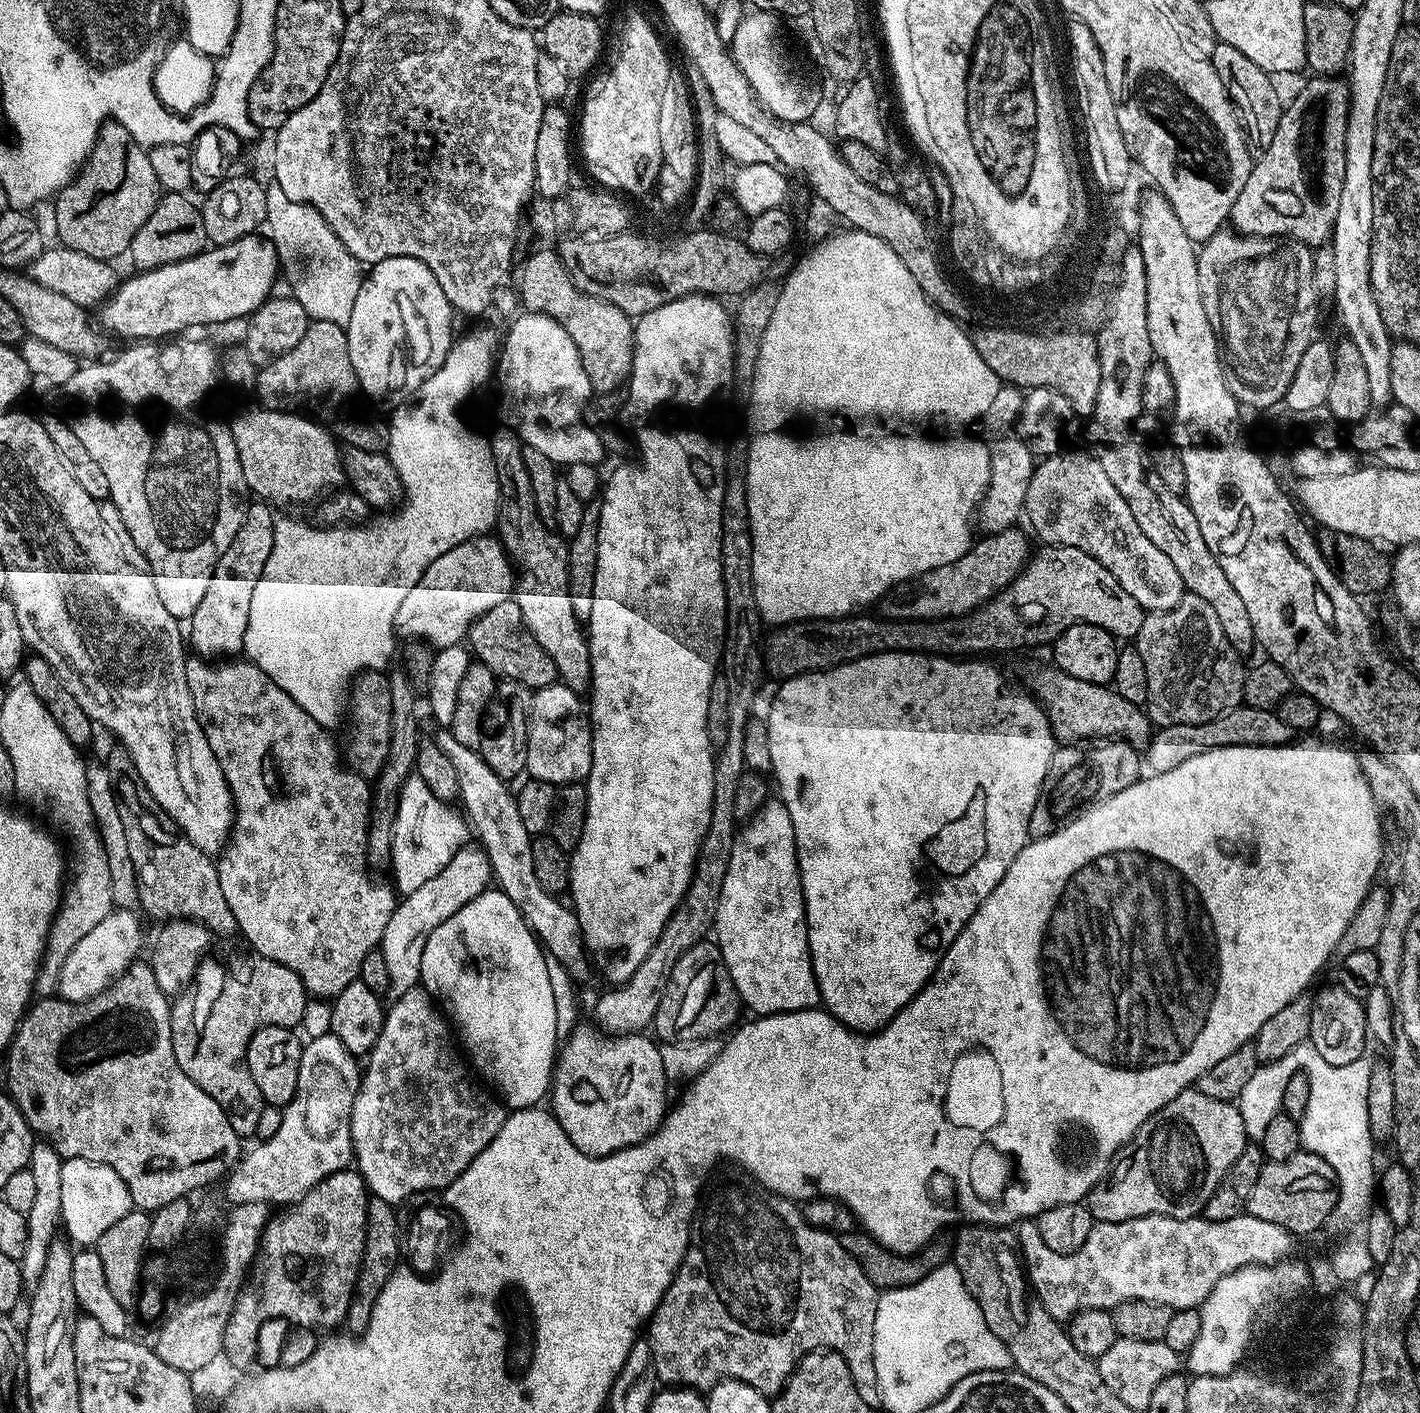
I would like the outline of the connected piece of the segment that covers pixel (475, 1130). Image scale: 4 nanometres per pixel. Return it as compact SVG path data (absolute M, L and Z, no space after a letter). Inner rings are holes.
M423 987L406 990L406 994L391 1001L390 1007L392 1009L389 1012L387 1009L379 1025L375 1044L367 1053L368 1069L365 1067L359 1077L360 1087L352 1107L352 1151L355 1167L371 1195L396 1206L399 1200L415 1192L449 1188L463 1174L466 1166L470 1166L470 1162L490 1146L498 1130L502 1130L506 1108L499 1099L491 1100L472 1081L473 1073L465 1057L458 1048L456 1053L452 1045L449 1021Z

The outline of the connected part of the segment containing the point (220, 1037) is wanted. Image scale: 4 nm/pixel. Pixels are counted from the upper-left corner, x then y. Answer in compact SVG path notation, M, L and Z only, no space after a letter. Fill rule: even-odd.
M213 947L208 955L200 960L194 981L196 993L192 996L192 1040L177 1043L176 1057L178 1066L202 1090L222 1106L222 1110L230 1118L230 1126L242 1138L255 1137L258 1120L266 1110L262 1094L258 1090L258 1082L248 1069L248 1046L254 1034L263 1028L278 1026L295 1029L296 1023L304 1016L304 996L306 989L298 974L286 966L273 960L267 960L252 950L243 952L240 948Z

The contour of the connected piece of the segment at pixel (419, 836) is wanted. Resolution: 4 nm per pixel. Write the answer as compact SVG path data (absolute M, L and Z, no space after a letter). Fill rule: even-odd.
M415 774L408 777L400 789L395 805L396 829L392 832L392 872L394 888L401 897L414 894L418 886L430 882L439 875L452 860L456 859L460 847L470 840L470 828L465 817L455 812L447 799L440 799ZM465 824L465 825L464 825ZM400 891L400 892L399 892Z

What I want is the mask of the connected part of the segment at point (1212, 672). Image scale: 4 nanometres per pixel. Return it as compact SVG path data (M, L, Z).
M1185 594L1178 603L1165 612L1148 612L1136 632L1134 646L1142 654L1142 663L1146 665L1148 683L1148 702L1146 715L1153 725L1160 728L1189 724L1205 724L1217 720L1241 707L1244 698L1242 672L1232 665L1226 634L1222 634L1222 622L1202 598Z

